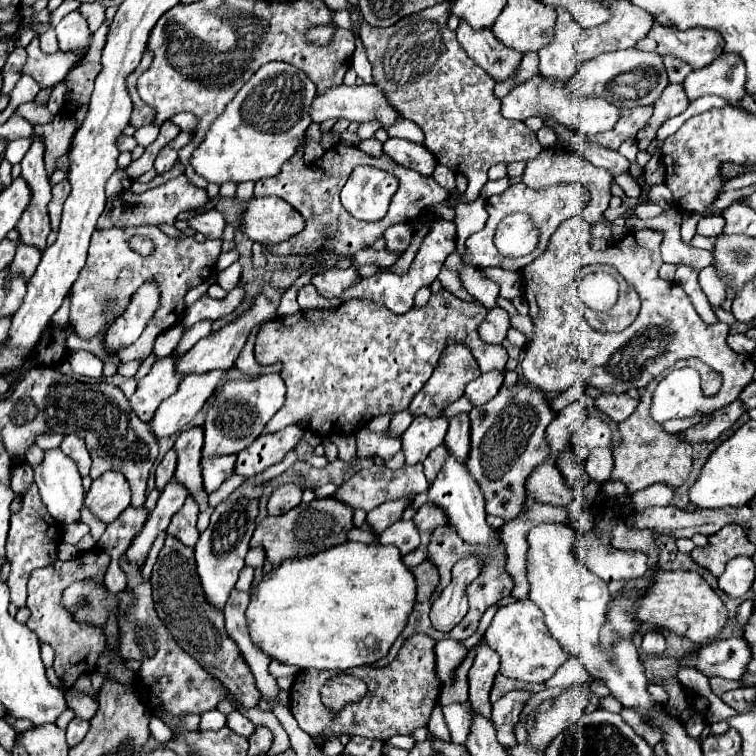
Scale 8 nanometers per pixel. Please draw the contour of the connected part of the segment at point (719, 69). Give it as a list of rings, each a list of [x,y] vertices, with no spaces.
[[[719,55],[715,63],[695,69],[683,81],[685,93],[689,101],[695,101],[703,95],[719,95],[731,101],[733,107],[739,107],[739,99],[743,97],[743,63],[739,63],[737,55]]]

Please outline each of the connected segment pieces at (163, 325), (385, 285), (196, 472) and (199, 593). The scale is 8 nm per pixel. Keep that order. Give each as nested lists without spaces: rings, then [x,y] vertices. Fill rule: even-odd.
[[[125,227],[125,229],[97,229],[91,235],[87,265],[83,267],[79,279],[73,285],[73,297],[71,297],[71,313],[69,321],[77,333],[79,339],[87,341],[105,331],[111,325],[111,319],[119,317],[127,303],[131,301],[131,295],[147,281],[159,283],[161,303],[155,311],[153,319],[147,323],[141,337],[123,351],[107,351],[109,355],[115,355],[121,359],[121,363],[135,361],[135,359],[147,359],[151,355],[153,343],[157,335],[167,331],[169,327],[177,325],[185,315],[185,293],[197,285],[201,285],[211,271],[215,269],[217,257],[221,253],[219,239],[207,239],[205,243],[197,243],[195,239],[183,239],[177,241],[173,237],[167,237],[159,227]],[[133,235],[147,235],[155,243],[155,251],[149,257],[141,257],[133,253],[127,245],[127,239]]]
[[[439,219],[439,221],[433,223],[431,231],[429,231],[427,237],[423,239],[423,243],[421,243],[421,247],[419,247],[419,251],[417,251],[417,255],[415,255],[415,259],[413,259],[413,263],[411,263],[411,267],[409,267],[407,273],[377,271],[375,275],[365,277],[365,279],[361,279],[357,285],[353,285],[353,287],[349,287],[347,291],[343,291],[343,293],[339,295],[339,301],[345,303],[345,301],[355,299],[355,297],[359,297],[359,299],[371,299],[371,301],[383,303],[383,305],[385,305],[387,309],[391,309],[393,313],[399,313],[399,315],[401,315],[401,313],[407,313],[407,311],[413,307],[413,297],[415,297],[415,293],[417,293],[421,287],[433,283],[433,279],[439,275],[439,267],[443,265],[443,261],[447,259],[447,255],[449,255],[453,249],[455,249],[455,225],[453,225],[451,221]]]
[[[193,427],[185,433],[181,433],[175,441],[177,451],[177,469],[175,469],[175,479],[179,479],[179,483],[183,483],[189,491],[189,495],[197,501],[199,509],[205,511],[207,505],[207,493],[203,489],[203,481],[201,481],[201,449],[203,449],[203,429],[201,427]]]
[[[167,537],[153,567],[151,583],[155,611],[169,629],[169,633],[175,637],[175,641],[193,659],[197,659],[197,663],[207,673],[219,679],[239,705],[243,705],[245,709],[255,707],[261,699],[255,677],[247,667],[237,643],[225,631],[223,611],[207,603],[207,597],[203,597],[203,587],[199,587],[199,575],[195,571],[195,551],[191,547],[183,547],[183,543],[179,543],[175,537]]]

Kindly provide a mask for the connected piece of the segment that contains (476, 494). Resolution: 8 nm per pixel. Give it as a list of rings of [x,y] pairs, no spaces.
[[[447,451],[447,459],[437,475],[437,479],[433,481],[433,485],[429,487],[429,501],[439,505],[447,517],[449,523],[457,527],[457,533],[463,541],[471,543],[471,545],[485,545],[489,543],[495,535],[497,529],[493,529],[487,521],[485,521],[485,507],[483,507],[483,493],[479,491],[479,485],[475,483],[475,479],[471,477],[471,473],[467,471],[467,465],[457,461],[451,451]]]

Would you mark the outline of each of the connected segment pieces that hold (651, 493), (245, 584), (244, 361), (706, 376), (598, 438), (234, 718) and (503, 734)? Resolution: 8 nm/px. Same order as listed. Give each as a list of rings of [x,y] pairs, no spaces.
[[[653,485],[653,487],[647,487],[629,497],[631,497],[635,509],[647,509],[647,507],[657,507],[657,505],[669,505],[673,491],[675,489],[669,485]]]
[[[243,567],[235,589],[239,589],[239,591],[249,591],[249,587],[251,587],[251,583],[253,583],[253,571],[255,571],[253,567]]]
[[[261,325],[256,326],[251,334],[249,335],[246,344],[242,351],[240,352],[238,358],[235,361],[235,365],[239,370],[241,370],[243,373],[250,375],[250,376],[255,376],[258,374],[263,374],[267,373],[270,371],[270,373],[280,373],[282,369],[282,364],[281,363],[276,363],[274,365],[269,365],[269,366],[262,366],[255,361],[253,349],[254,349],[254,344],[256,340],[256,336],[261,328]]]
[[[685,359],[685,361],[677,361],[673,367],[695,367],[699,371],[701,377],[701,389],[705,391],[705,395],[715,395],[721,387],[721,375],[717,371],[713,371],[711,367],[707,367],[703,361],[699,359]]]
[[[587,417],[587,421],[577,429],[571,441],[573,441],[573,451],[575,451],[575,459],[579,467],[585,467],[589,449],[611,447],[613,433],[609,423],[605,423],[601,417]]]
[[[233,711],[231,715],[229,715],[229,719],[227,719],[227,725],[235,731],[235,733],[239,733],[239,735],[243,735],[243,737],[251,737],[253,735],[253,731],[255,731],[255,725],[245,717],[245,715],[241,715],[239,711]]]
[[[509,691],[503,699],[493,705],[493,725],[497,731],[497,739],[505,747],[517,745],[513,727],[519,721],[519,715],[529,699],[527,691]]]

